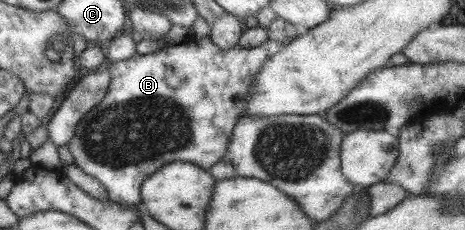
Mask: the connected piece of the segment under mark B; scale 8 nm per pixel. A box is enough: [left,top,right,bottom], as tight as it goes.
[70,36,287,205]

